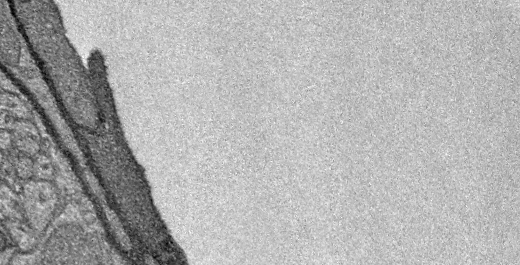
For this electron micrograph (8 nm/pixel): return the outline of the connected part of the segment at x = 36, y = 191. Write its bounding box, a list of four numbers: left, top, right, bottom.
[19,178,57,234]

